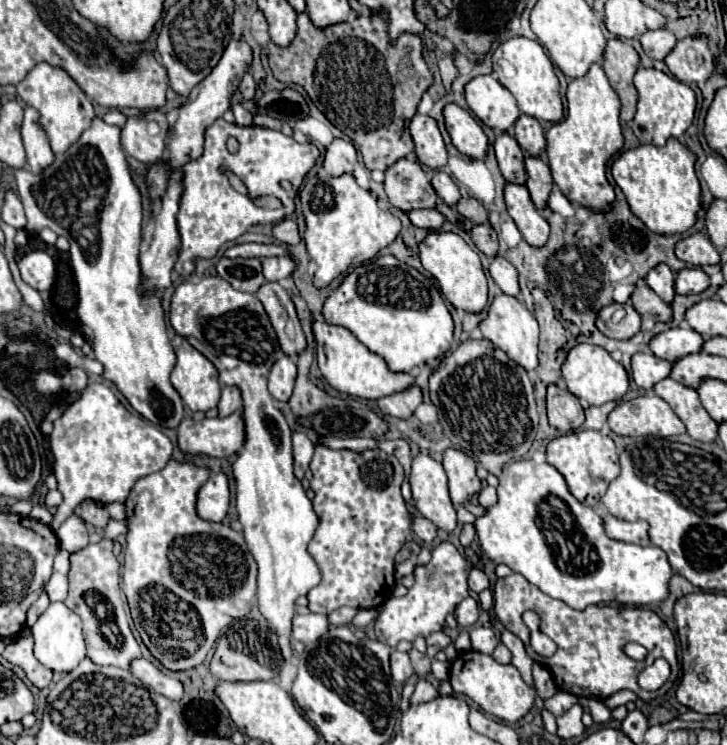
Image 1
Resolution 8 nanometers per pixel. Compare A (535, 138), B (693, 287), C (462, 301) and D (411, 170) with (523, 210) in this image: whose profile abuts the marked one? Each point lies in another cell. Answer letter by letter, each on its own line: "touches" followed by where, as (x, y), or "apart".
A: apart
B: apart
C: apart
D: apart

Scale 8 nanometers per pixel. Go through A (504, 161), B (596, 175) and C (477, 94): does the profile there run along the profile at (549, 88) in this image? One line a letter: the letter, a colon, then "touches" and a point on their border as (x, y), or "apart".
A: apart
B: touches (558, 120)
C: touches (508, 91)

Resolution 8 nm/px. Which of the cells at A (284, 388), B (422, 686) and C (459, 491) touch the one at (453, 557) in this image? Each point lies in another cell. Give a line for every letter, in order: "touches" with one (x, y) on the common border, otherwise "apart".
A: apart
B: apart
C: apart

